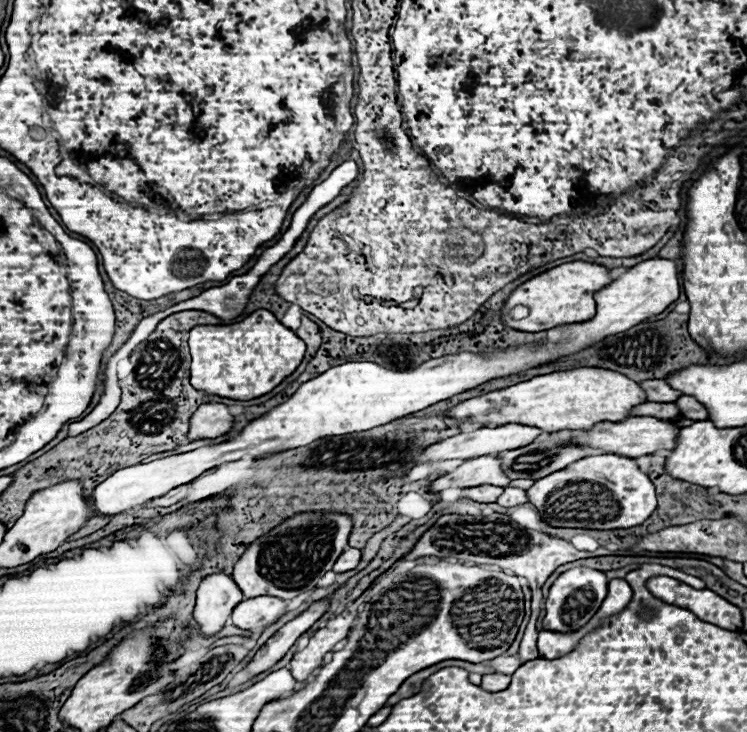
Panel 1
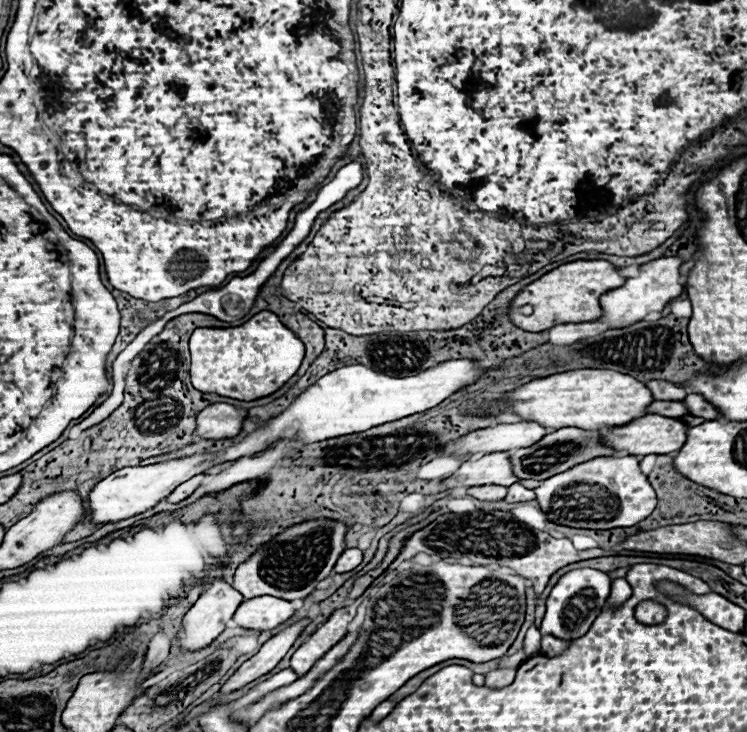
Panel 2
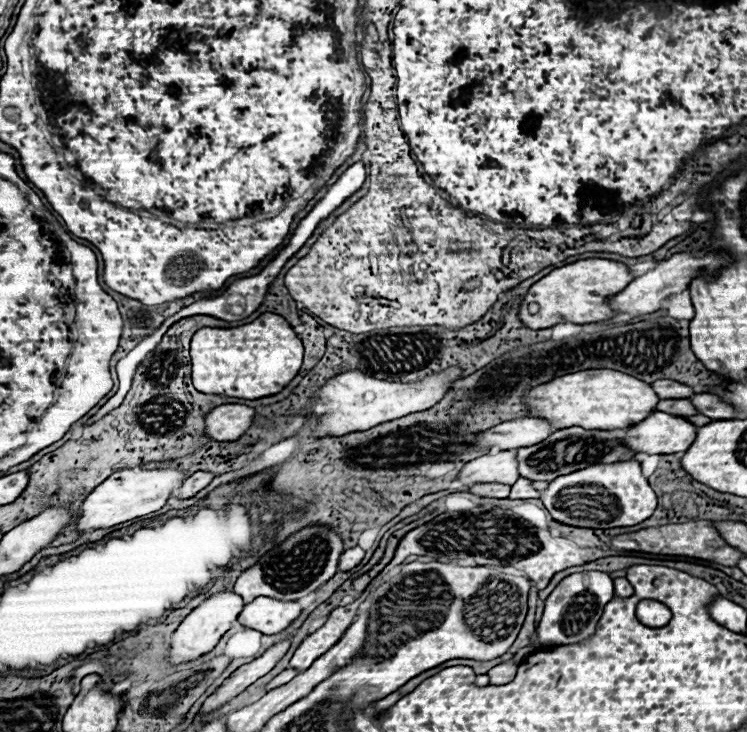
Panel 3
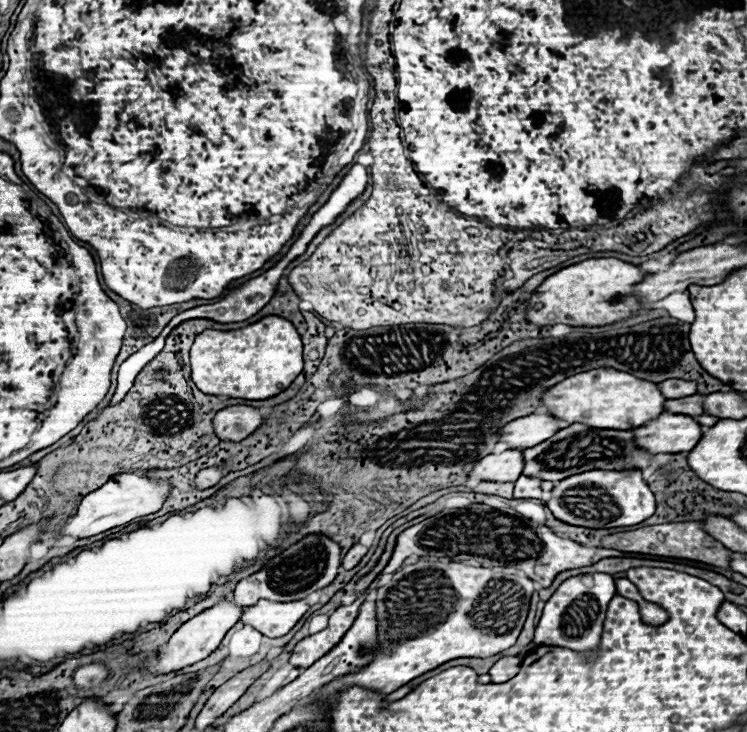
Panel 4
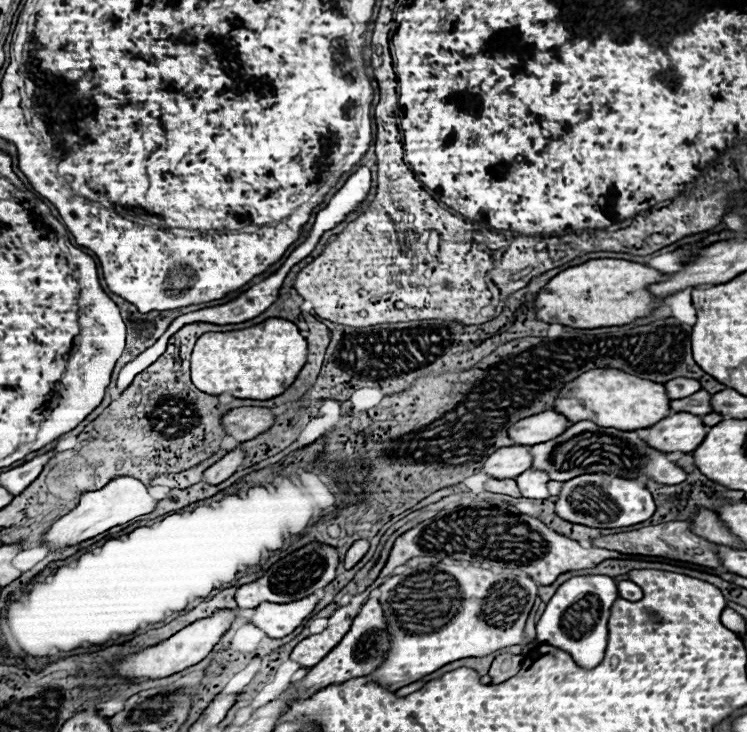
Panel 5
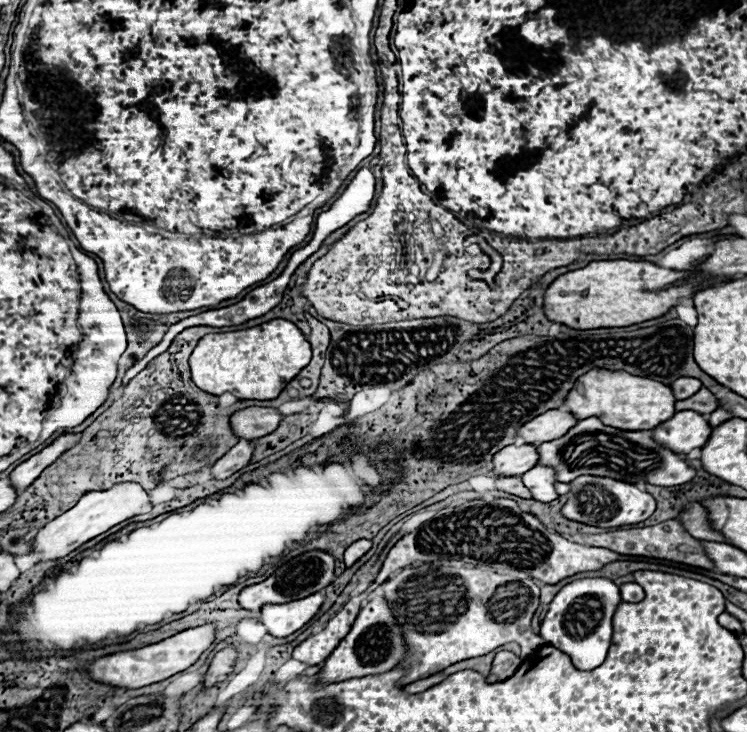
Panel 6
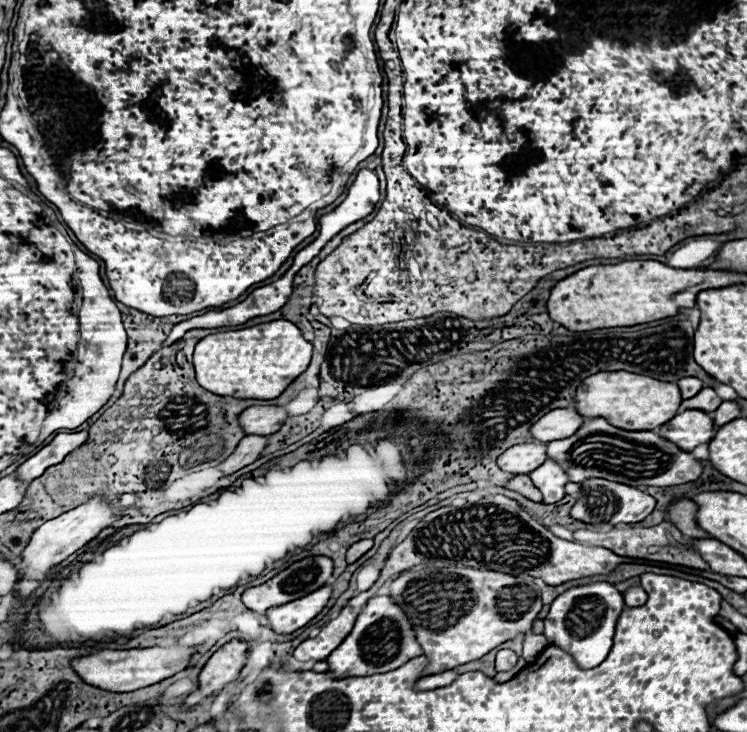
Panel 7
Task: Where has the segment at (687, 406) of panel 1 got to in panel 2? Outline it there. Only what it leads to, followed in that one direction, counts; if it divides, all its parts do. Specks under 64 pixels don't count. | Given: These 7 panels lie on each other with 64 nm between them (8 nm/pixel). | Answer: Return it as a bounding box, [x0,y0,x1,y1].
[684,394,720,420]

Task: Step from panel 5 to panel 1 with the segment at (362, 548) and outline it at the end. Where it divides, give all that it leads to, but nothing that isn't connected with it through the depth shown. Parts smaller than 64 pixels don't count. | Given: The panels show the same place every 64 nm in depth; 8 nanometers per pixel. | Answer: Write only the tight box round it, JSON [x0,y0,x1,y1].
[334,548,362,572]

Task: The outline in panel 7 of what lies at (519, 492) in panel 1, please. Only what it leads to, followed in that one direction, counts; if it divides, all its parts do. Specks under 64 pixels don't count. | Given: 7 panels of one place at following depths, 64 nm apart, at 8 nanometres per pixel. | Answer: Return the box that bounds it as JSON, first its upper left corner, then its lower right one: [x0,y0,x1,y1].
[530,460,570,504]

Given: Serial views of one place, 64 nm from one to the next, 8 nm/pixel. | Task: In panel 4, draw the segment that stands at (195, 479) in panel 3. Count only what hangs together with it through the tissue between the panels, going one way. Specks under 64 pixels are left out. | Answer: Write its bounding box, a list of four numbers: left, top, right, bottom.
[192,466,228,488]

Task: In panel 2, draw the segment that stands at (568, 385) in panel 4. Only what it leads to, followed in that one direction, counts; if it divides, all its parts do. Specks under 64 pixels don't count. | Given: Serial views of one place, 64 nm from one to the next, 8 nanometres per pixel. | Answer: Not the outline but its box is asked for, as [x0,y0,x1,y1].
[502,368,654,432]

